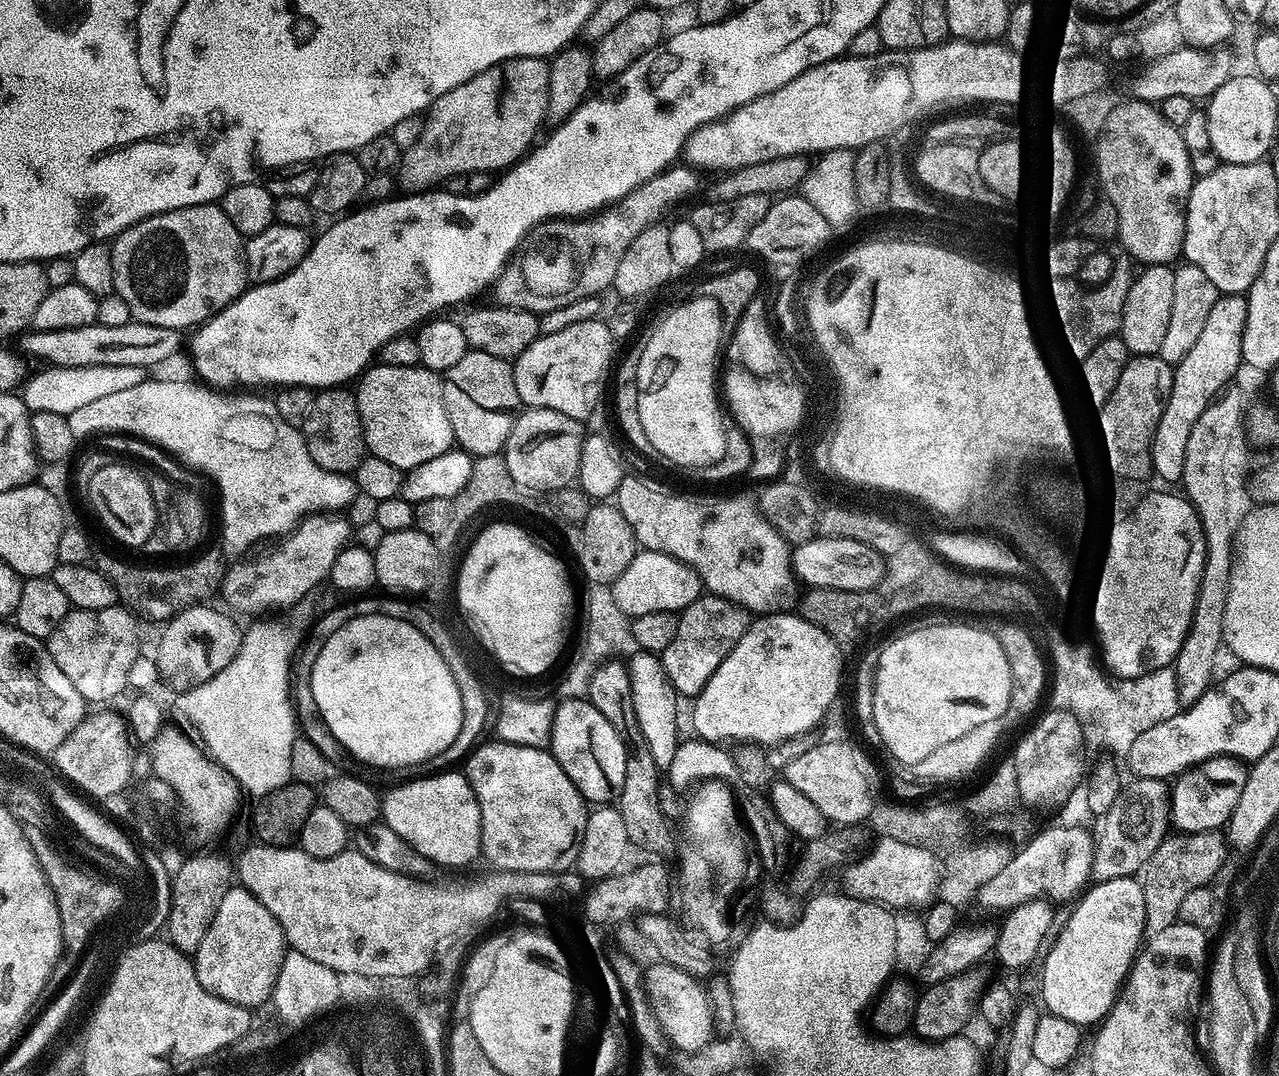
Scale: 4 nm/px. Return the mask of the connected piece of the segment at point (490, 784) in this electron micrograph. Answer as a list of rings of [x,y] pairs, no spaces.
[[[495,743],[472,748],[462,764],[480,807],[483,859],[502,872],[571,869],[580,853],[590,811],[583,794],[566,778],[566,770],[558,766],[551,751]]]

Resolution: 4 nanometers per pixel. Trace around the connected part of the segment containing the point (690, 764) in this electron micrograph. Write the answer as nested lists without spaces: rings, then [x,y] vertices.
[[[684,738],[679,741],[674,762],[666,771],[667,783],[669,780],[674,787],[685,788],[685,790],[691,790],[704,781],[724,781],[734,784],[736,797],[744,796],[744,808],[748,808],[748,820],[752,820],[752,832],[756,832],[756,840],[760,840],[760,852],[764,852],[764,860],[768,860],[772,870],[779,869],[780,859],[784,856],[780,843],[783,842],[784,836],[786,837],[786,832],[773,815],[769,797],[763,791],[740,783],[740,769],[736,766],[733,753],[731,751],[728,753],[724,749],[727,747],[711,740],[691,739]]]

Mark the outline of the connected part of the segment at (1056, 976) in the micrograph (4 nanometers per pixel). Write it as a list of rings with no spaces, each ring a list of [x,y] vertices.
[[[1126,876],[1093,883],[1075,901],[1065,928],[1051,941],[1052,949],[1044,960],[1044,973],[1040,976],[1040,992],[1044,995],[1045,1004],[1043,1007],[1058,1014],[1058,1018],[1066,1018],[1066,1022],[1081,1026],[1099,1025],[1116,1003],[1128,971],[1132,969],[1132,962],[1142,947],[1145,922],[1146,902],[1143,900],[1143,886],[1139,879]]]

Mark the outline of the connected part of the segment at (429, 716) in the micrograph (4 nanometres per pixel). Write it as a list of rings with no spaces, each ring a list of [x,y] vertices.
[[[384,616],[354,618],[352,621],[346,622],[340,630],[331,634],[330,638],[326,638],[322,652],[311,661],[311,664],[312,677],[310,677],[310,683],[314,702],[318,706],[321,718],[326,722],[330,734],[334,734],[334,738],[338,738],[340,745],[348,751],[349,757],[356,759],[357,756],[364,764],[373,764],[376,768],[408,768],[411,764],[427,765],[429,761],[442,754],[455,741],[458,732],[462,729],[465,717],[463,698],[458,683],[455,682],[454,676],[451,674],[450,666],[443,661],[439,650],[435,649],[430,641],[420,633],[419,629],[408,621]]]

